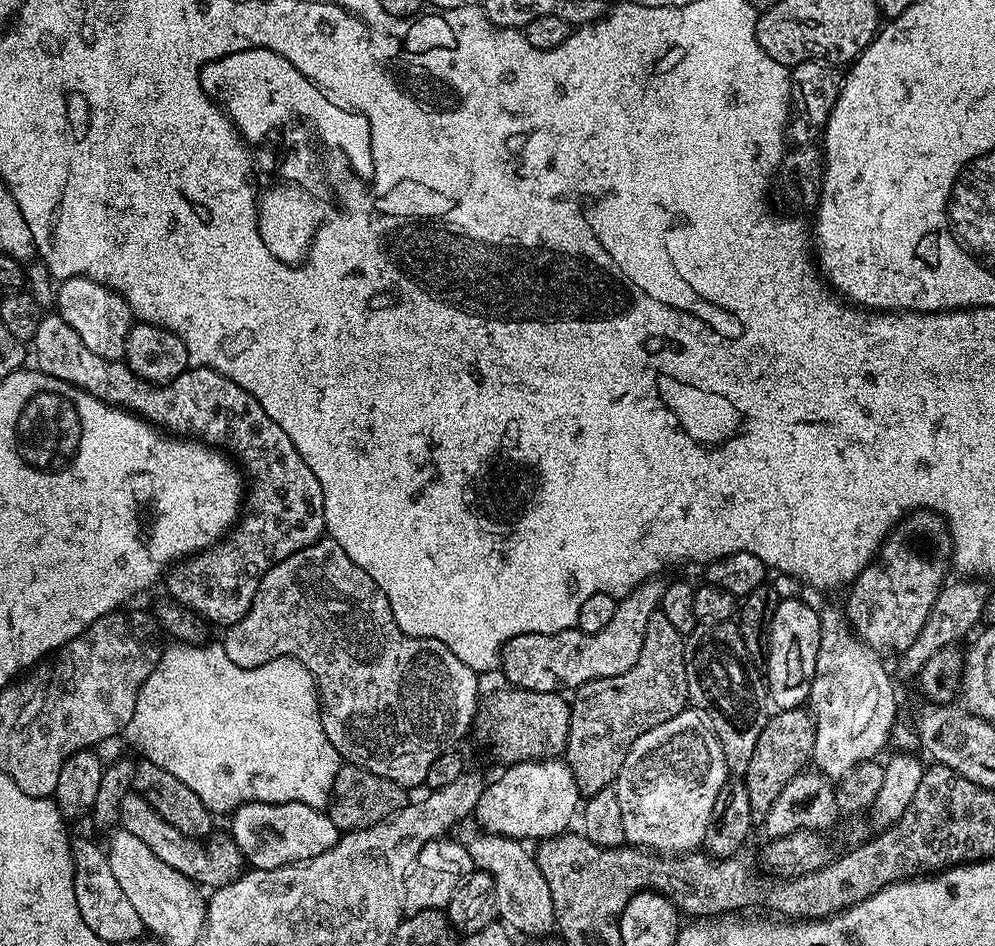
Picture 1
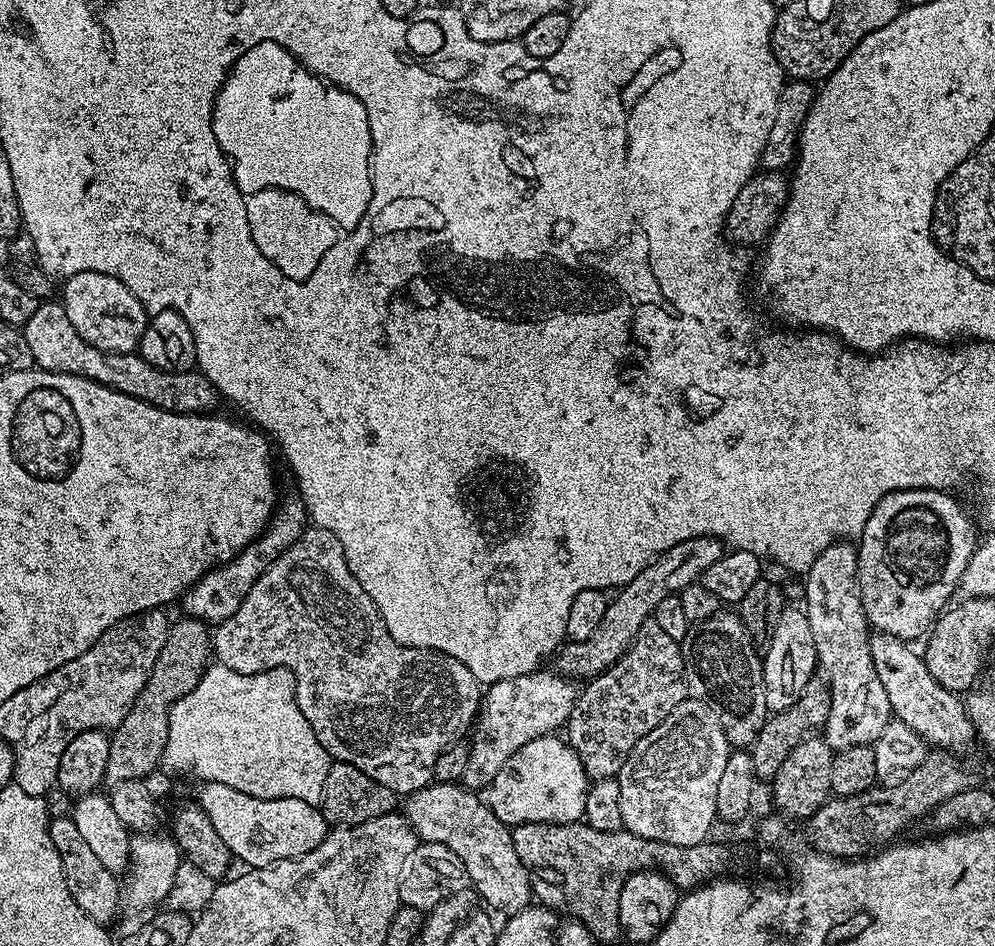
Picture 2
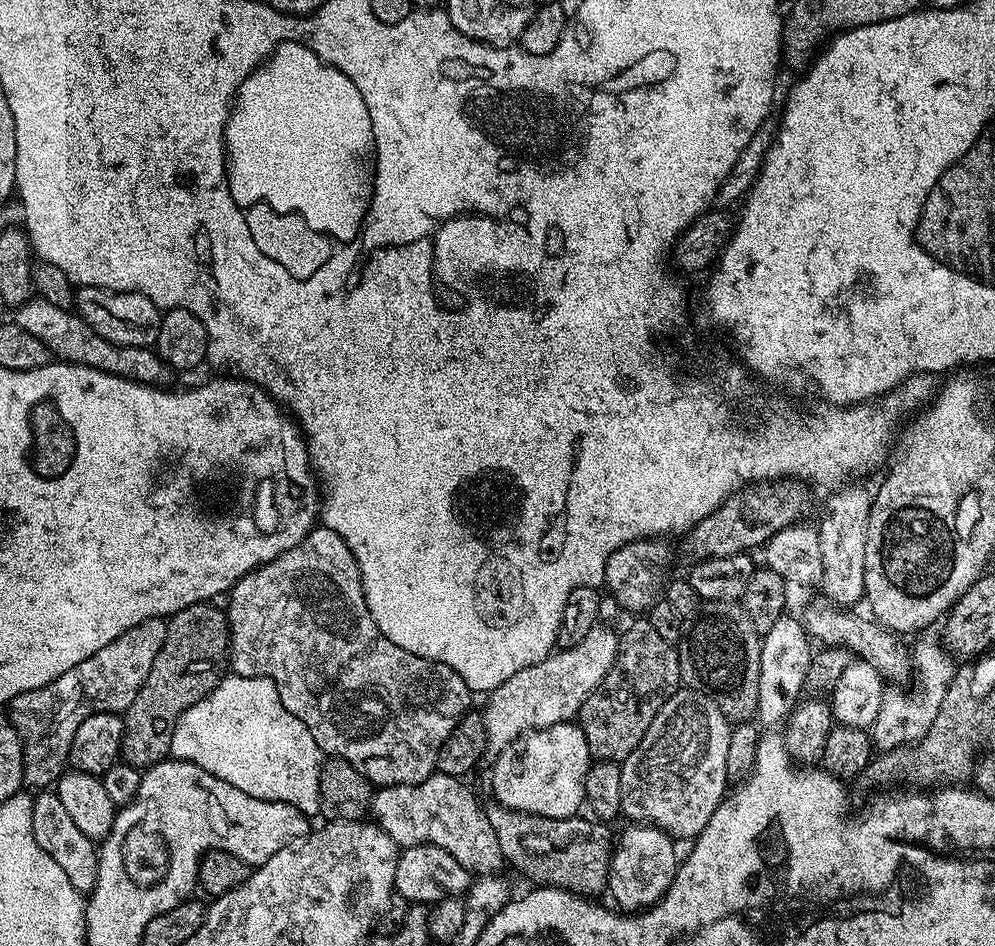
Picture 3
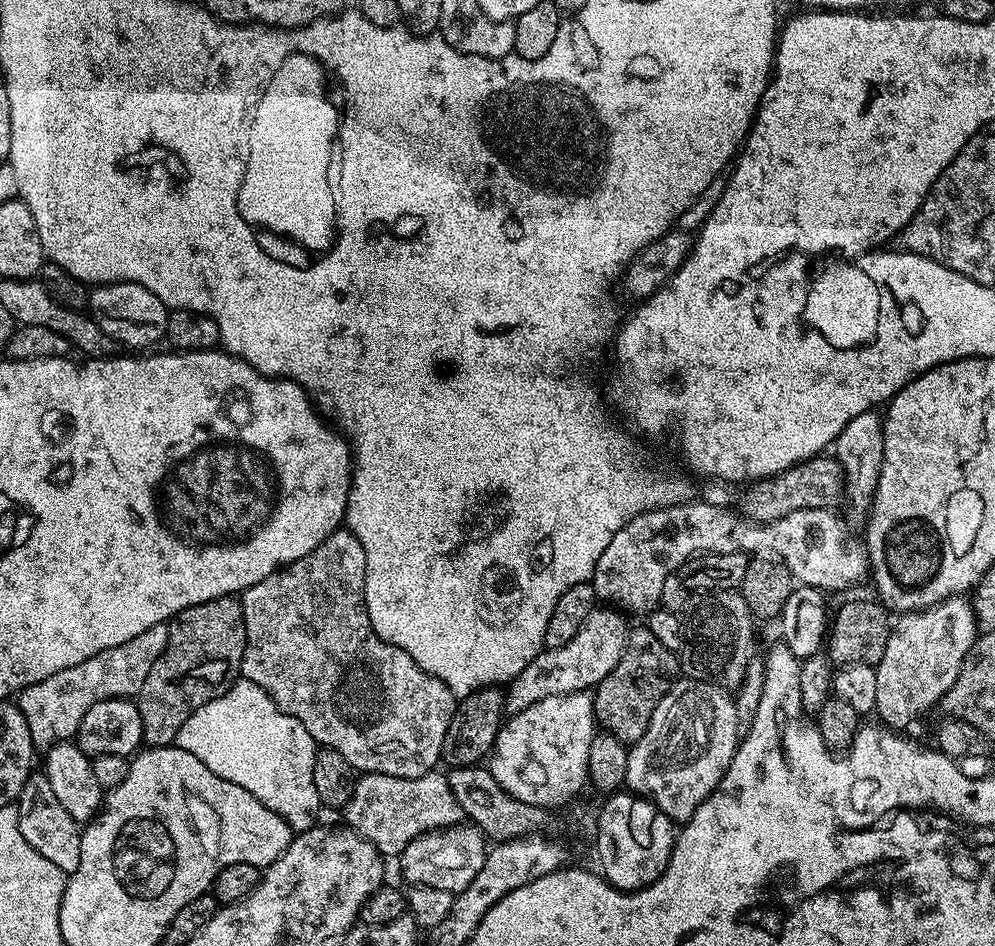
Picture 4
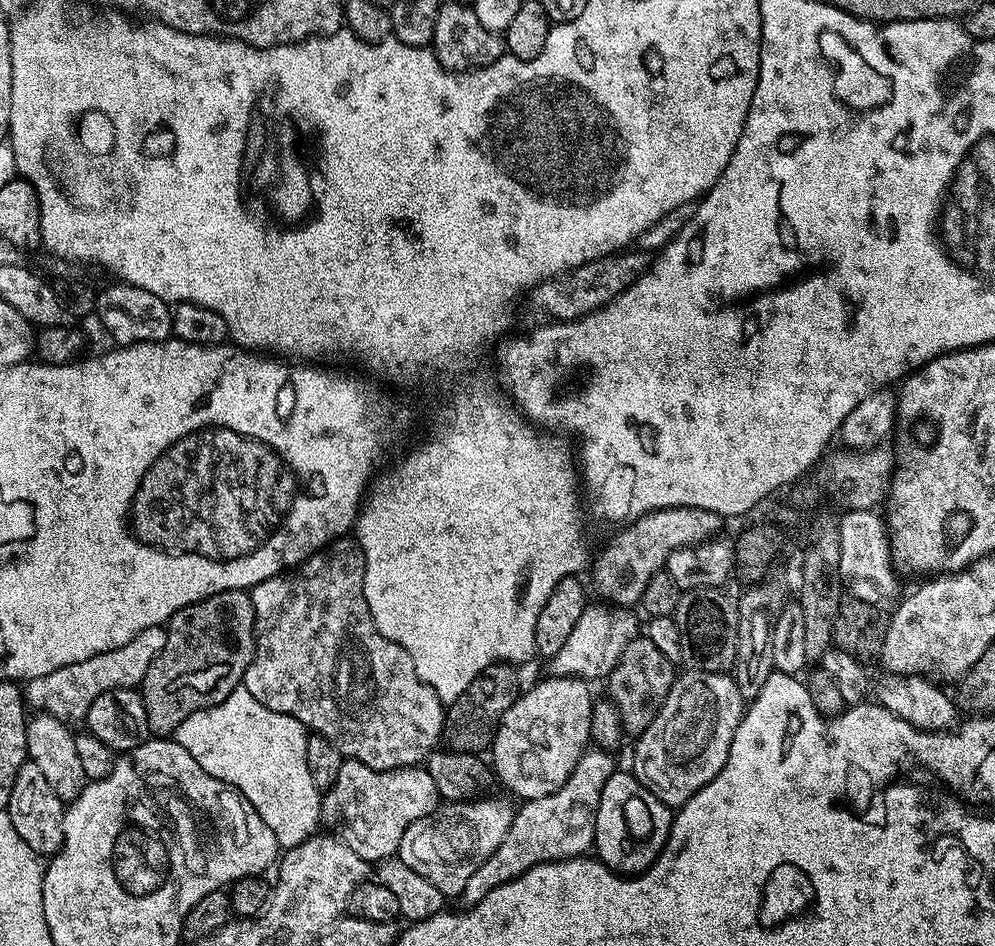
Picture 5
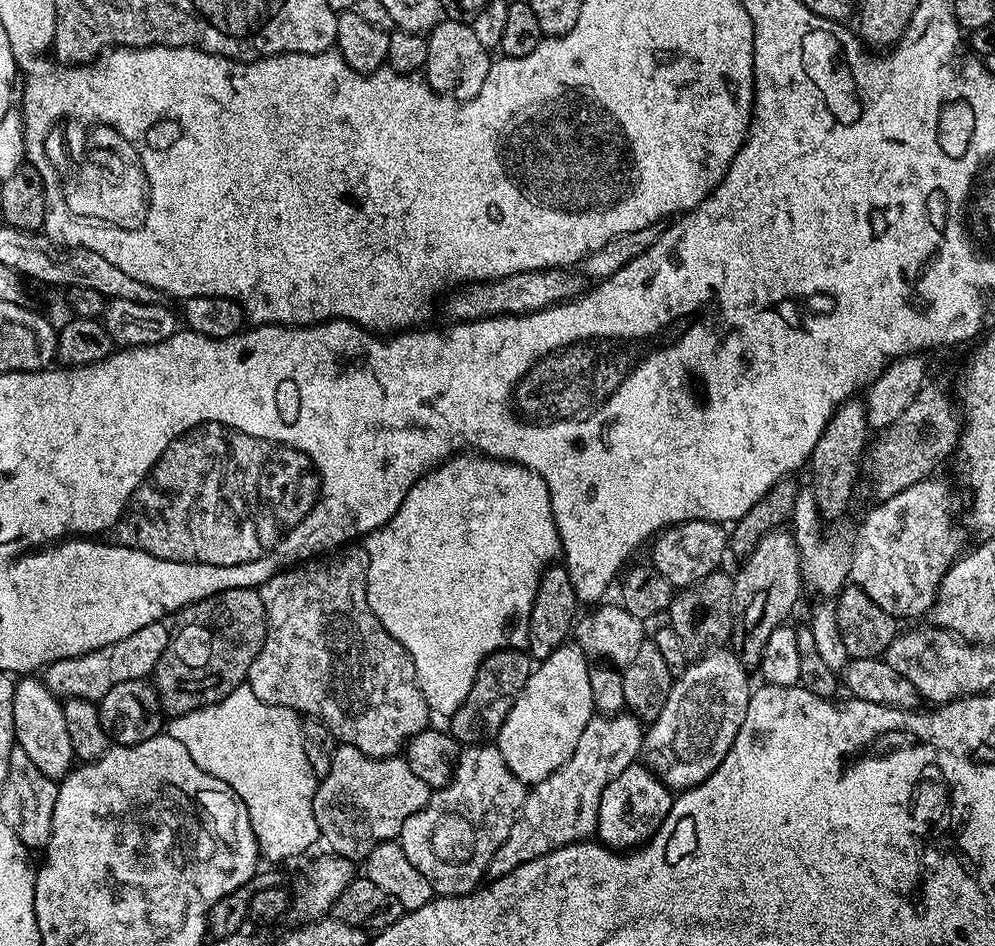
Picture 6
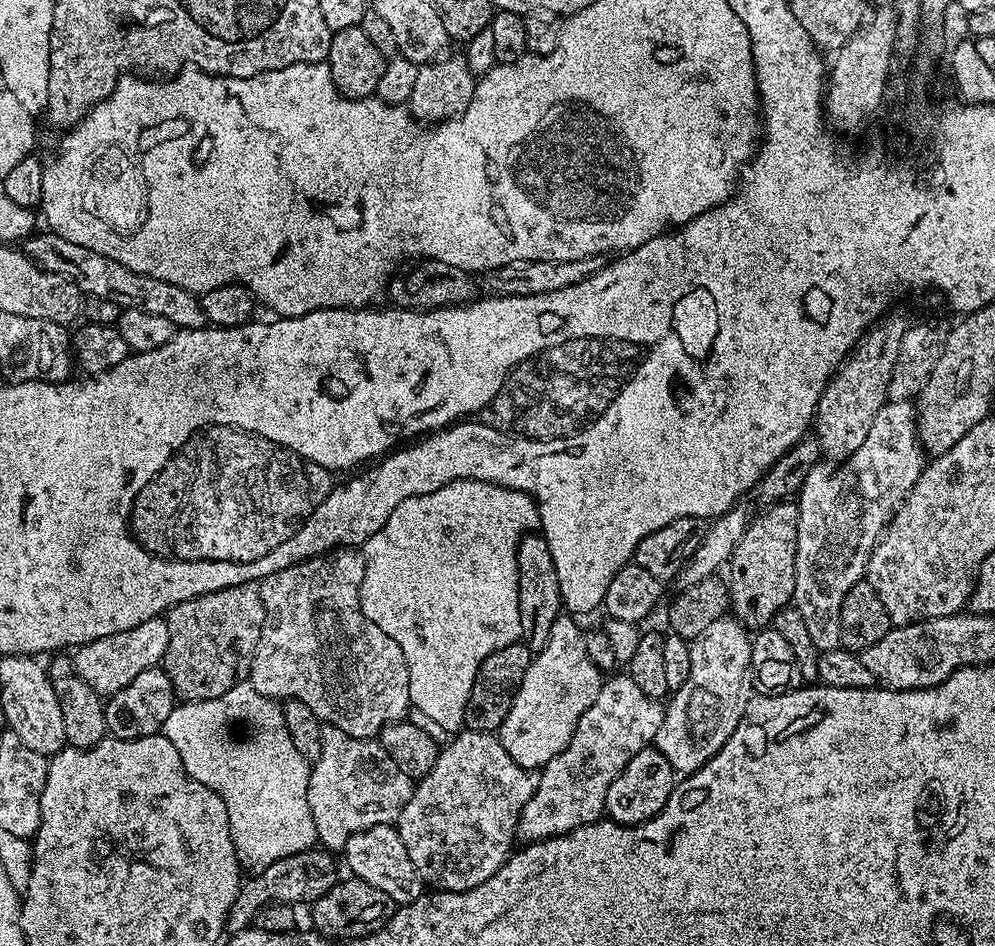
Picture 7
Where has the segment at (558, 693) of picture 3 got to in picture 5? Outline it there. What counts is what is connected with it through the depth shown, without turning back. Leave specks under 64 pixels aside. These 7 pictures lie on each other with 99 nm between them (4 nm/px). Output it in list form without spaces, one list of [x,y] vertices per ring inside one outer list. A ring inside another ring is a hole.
[[[592,602],[582,610],[582,618],[574,625],[570,638],[566,638],[562,650],[547,661],[548,672],[553,676],[575,676],[578,680],[593,682],[599,678],[607,678],[618,666],[626,646],[636,639],[635,611],[627,607],[615,607],[605,602]]]

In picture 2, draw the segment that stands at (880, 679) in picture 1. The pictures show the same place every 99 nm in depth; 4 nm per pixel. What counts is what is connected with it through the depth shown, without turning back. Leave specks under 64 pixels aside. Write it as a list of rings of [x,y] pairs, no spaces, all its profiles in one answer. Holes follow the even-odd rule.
[[[829,543],[828,549],[807,569],[808,581],[804,584],[816,658],[821,669],[828,668],[826,679],[832,690],[832,705],[822,735],[833,750],[848,748],[851,744],[875,745],[892,716],[890,698],[878,678],[868,645],[870,625],[864,617],[860,586],[856,583],[857,549],[840,543]]]

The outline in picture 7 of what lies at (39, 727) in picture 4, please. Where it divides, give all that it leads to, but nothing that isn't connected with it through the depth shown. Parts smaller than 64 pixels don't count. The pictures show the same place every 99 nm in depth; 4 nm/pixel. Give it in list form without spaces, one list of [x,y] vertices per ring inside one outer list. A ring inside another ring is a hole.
[[[157,618],[142,622],[142,626],[134,626],[134,630],[122,630],[122,634],[110,634],[106,638],[98,638],[89,644],[81,644],[75,649],[76,656],[71,657],[72,667],[101,698],[118,694],[122,686],[130,686],[142,670],[157,667],[166,654],[166,646],[170,642],[167,619]]]

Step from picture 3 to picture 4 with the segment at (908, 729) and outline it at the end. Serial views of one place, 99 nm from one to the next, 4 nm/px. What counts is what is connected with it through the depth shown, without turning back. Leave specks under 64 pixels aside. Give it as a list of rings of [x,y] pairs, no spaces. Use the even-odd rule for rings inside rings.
[[[967,595],[952,596],[920,612],[903,613],[897,620],[900,621],[895,621],[888,633],[886,650],[882,650],[882,658],[874,666],[878,678],[874,712],[880,715],[881,725],[904,730],[931,704],[939,705],[950,686],[954,686],[977,647],[978,625]]]

